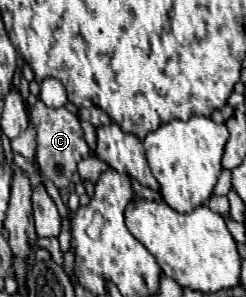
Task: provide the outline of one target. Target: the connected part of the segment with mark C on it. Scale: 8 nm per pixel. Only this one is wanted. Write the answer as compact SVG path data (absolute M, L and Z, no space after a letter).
M37 101L37 105L31 109L31 117L33 117L35 129L37 129L37 163L39 163L39 169L45 177L49 177L55 183L57 189L65 189L71 183L71 175L75 173L75 165L77 165L81 153L83 153L83 157L87 157L87 153L93 153L83 139L79 119L77 119L77 115L69 113L65 107L53 109L41 101Z

